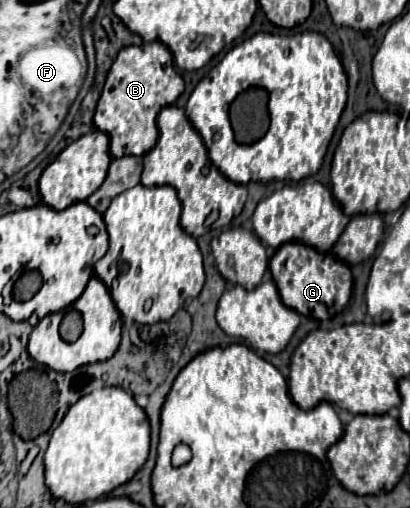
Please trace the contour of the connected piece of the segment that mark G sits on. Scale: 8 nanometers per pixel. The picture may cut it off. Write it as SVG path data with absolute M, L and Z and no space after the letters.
M284 243L270 259L270 271L284 305L298 311L300 315L324 321L334 315L340 315L350 301L352 293L350 267L336 259L334 255L320 253L310 245Z

